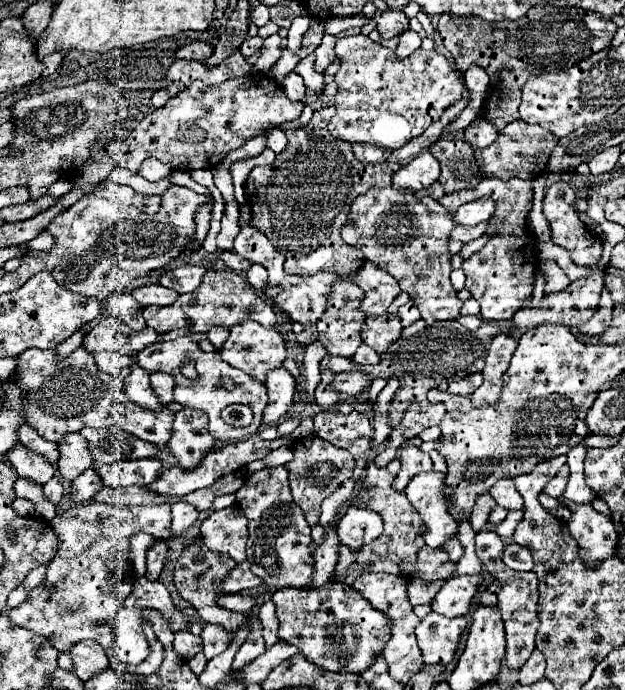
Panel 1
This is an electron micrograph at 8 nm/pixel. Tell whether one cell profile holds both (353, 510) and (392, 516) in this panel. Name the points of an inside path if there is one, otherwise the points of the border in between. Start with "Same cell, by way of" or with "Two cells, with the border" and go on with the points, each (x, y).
Two cells, with the border (342, 544), (346, 545), (352, 552), (359, 552), (359, 549), (371, 544), (384, 531), (381, 516), (370, 509), (361, 507), (359, 503)

